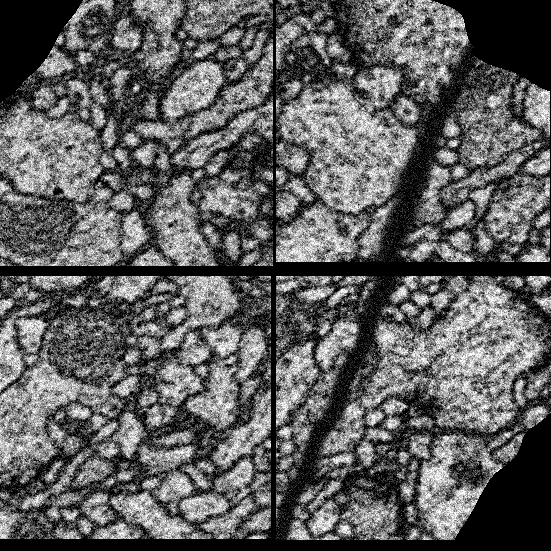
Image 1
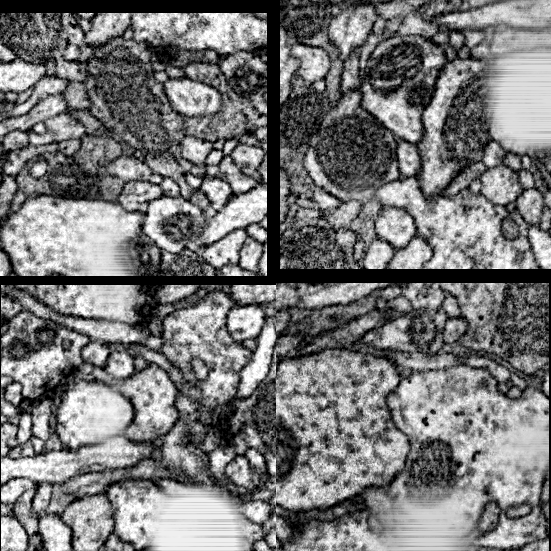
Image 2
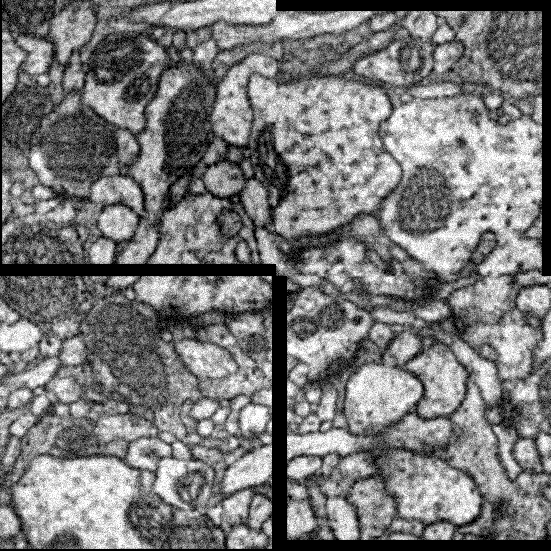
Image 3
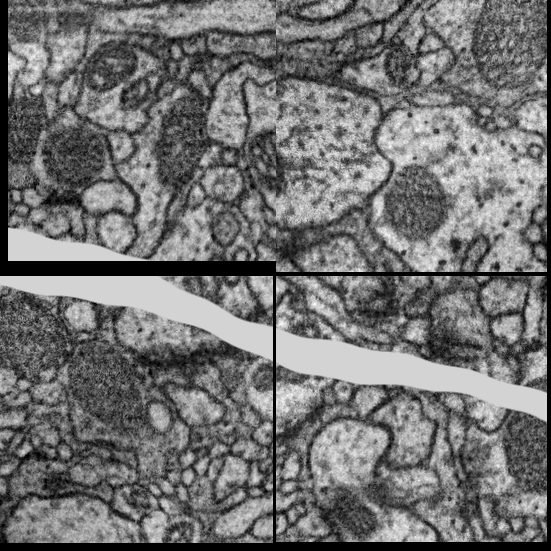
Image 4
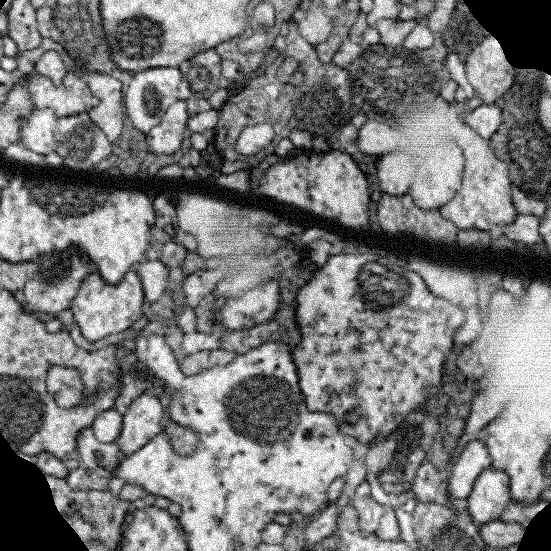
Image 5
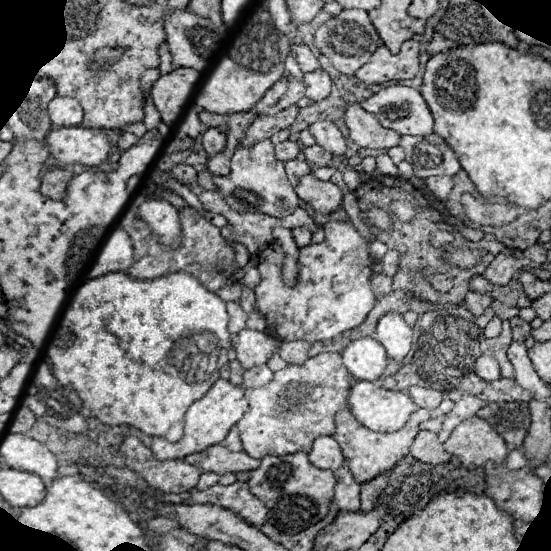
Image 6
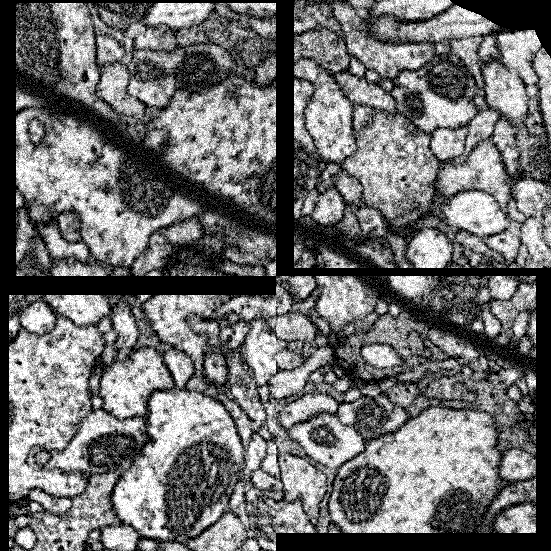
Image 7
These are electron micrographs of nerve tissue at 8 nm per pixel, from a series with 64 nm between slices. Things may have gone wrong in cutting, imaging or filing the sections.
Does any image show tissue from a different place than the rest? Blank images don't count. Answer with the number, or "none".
1

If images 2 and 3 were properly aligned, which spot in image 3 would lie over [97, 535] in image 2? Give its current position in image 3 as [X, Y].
[383, 514]

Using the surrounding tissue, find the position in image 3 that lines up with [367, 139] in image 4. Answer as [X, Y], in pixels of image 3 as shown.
[376, 136]

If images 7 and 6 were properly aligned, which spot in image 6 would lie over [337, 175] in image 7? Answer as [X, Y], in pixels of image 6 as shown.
[244, 376]

